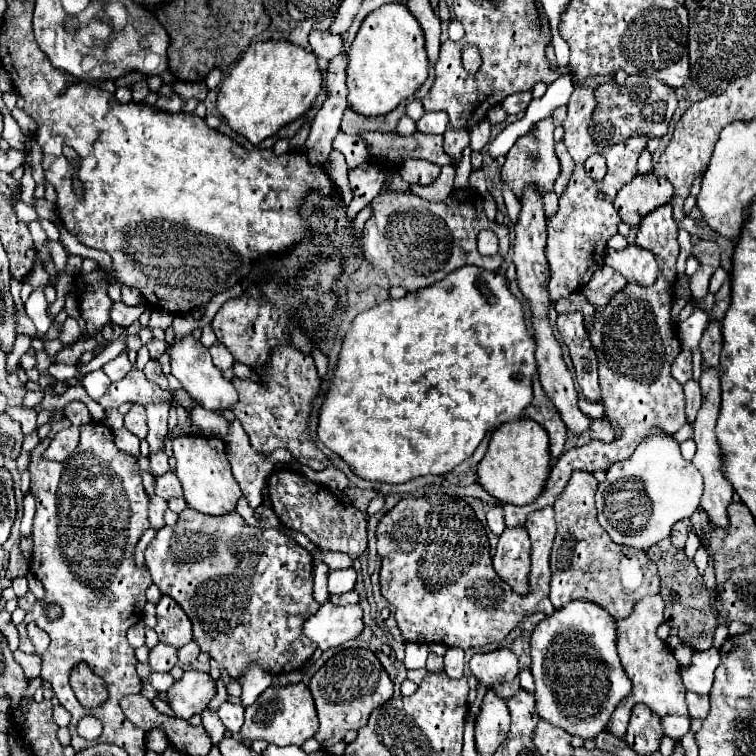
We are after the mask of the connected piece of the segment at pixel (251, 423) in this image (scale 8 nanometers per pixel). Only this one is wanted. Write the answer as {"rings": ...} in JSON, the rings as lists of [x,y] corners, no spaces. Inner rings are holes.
{"rings":[[[277,346],[273,350],[269,366],[265,370],[259,370],[259,376],[263,384],[233,378],[233,384],[239,390],[239,402],[231,410],[249,434],[251,446],[259,454],[271,454],[273,450],[285,448],[303,466],[309,466],[313,470],[329,468],[331,460],[317,448],[309,432],[313,404],[321,396],[321,378],[317,376],[313,358],[299,352],[295,346]]]}

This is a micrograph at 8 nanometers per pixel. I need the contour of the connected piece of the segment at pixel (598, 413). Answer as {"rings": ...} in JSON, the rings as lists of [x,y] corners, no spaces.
{"rings":[[[579,399],[578,406],[579,409],[588,417],[607,421],[604,406],[601,402],[591,402]]]}

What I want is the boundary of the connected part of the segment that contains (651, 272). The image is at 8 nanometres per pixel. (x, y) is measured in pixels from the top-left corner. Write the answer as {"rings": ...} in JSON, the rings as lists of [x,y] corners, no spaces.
{"rings":[[[629,244],[625,250],[609,248],[605,252],[605,264],[623,274],[627,282],[639,282],[641,286],[653,286],[657,280],[657,262],[649,250]]]}

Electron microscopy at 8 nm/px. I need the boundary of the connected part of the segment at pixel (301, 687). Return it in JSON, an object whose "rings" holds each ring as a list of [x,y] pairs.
{"rings":[[[303,682],[287,686],[269,686],[255,704],[245,708],[245,724],[233,736],[235,740],[267,740],[277,746],[301,746],[305,740],[313,738],[317,732],[317,712],[313,706],[313,696]]]}

